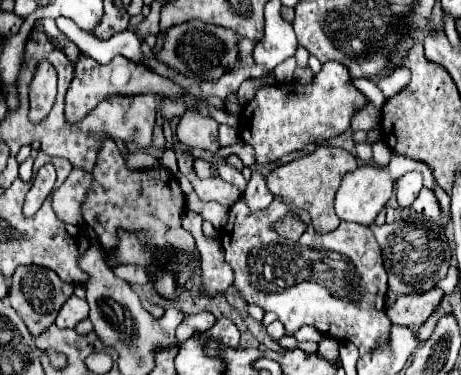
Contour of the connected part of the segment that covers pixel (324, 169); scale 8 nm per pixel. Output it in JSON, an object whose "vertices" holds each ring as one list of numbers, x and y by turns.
{"vertices":[[318,146,312,154,300,158,300,160,292,160,284,166,278,166,276,170,272,170,266,176,266,180,268,180,270,192,276,192,278,196,288,200,296,208,308,210,312,216,314,230,324,234,324,232,336,230,340,224,340,218,334,212,334,194,336,194,344,174,354,168,358,168,358,162,350,152,346,152,342,148,332,148,332,146,328,146,328,148]]}

